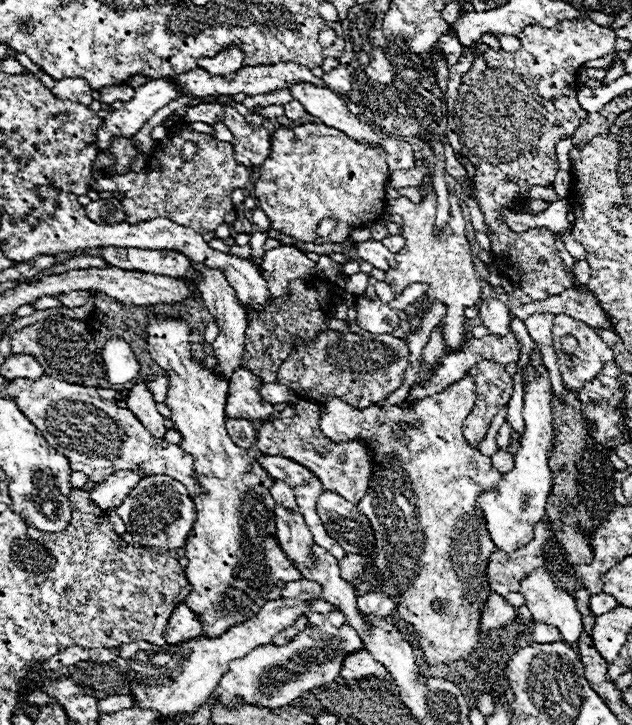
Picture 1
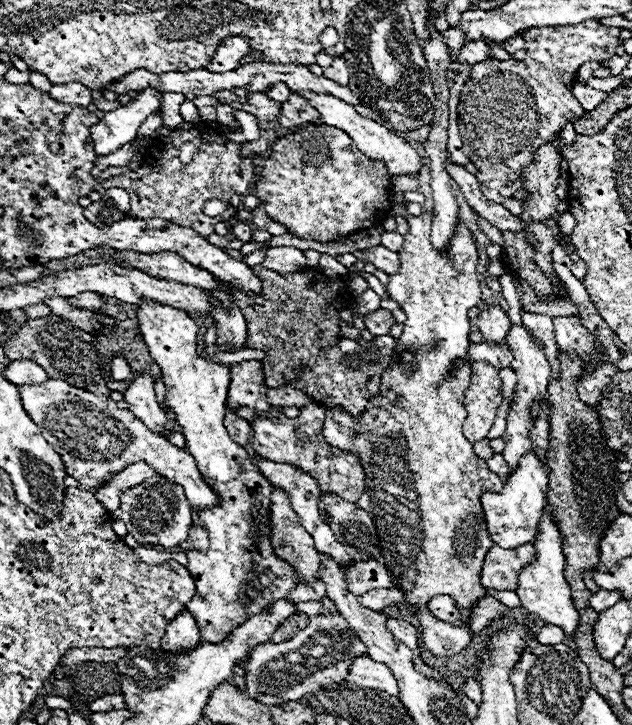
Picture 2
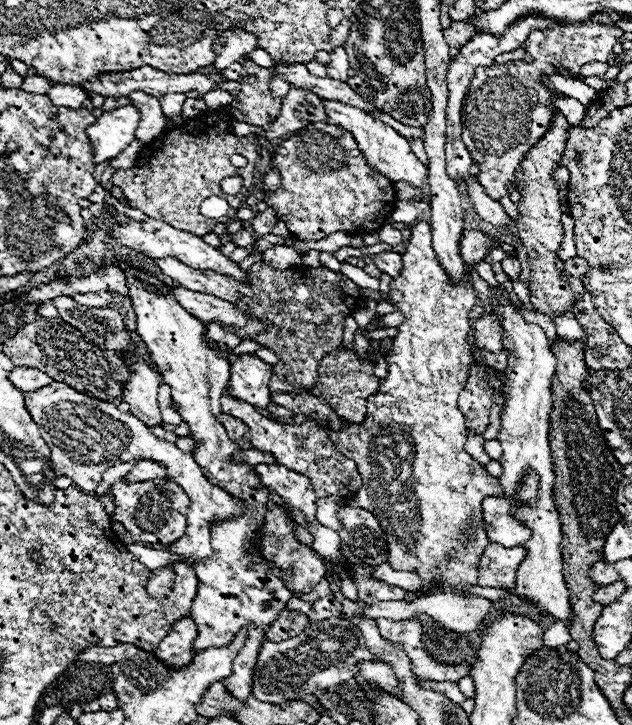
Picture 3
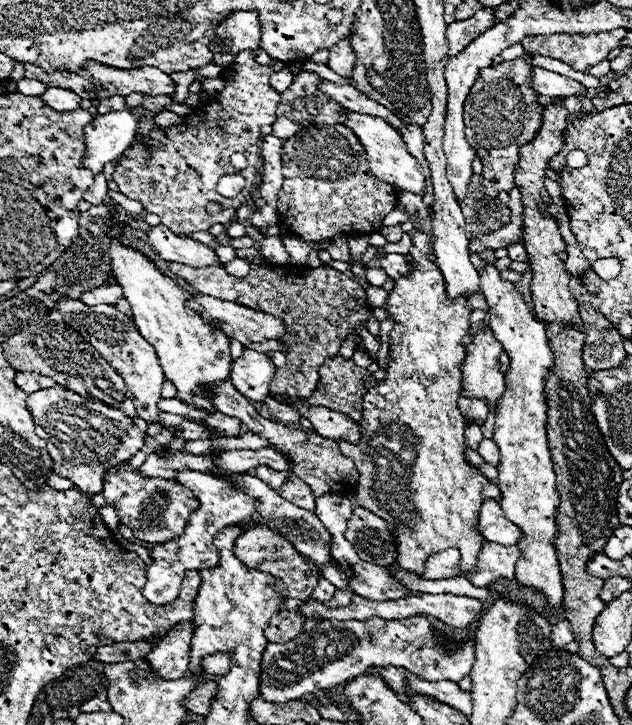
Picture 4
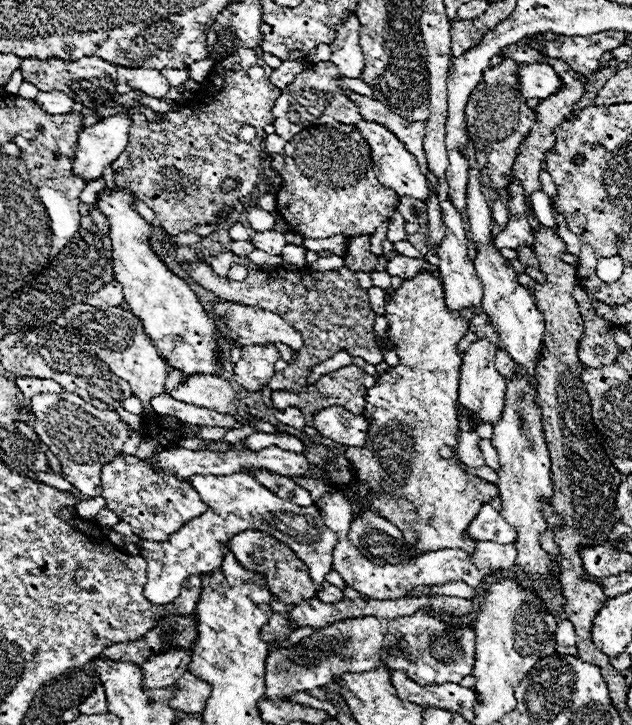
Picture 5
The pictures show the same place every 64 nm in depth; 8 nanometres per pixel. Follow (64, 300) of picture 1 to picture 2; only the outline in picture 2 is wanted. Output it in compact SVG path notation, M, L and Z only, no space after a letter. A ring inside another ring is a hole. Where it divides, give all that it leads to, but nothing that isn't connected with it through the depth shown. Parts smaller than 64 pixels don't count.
M80 292L76 296L70 296L68 302L74 308L86 308L86 310L100 310L102 306L102 298L96 296L96 292Z

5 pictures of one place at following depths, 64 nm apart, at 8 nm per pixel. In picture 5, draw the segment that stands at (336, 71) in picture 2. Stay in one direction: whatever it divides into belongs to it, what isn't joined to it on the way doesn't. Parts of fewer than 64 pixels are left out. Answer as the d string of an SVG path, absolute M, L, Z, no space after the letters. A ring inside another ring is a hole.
M352 14L344 24L336 28L336 40L330 44L332 56L330 62L334 62L342 76L358 78L362 74L362 50L358 46L358 32L360 22L356 14Z

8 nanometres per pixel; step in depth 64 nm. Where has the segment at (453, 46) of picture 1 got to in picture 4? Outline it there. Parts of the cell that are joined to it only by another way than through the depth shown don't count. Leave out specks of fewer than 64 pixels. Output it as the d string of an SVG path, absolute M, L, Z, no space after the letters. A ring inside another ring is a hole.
M484 8L468 20L456 20L446 28L446 40L450 44L450 56L458 56L476 36L492 26L494 8Z

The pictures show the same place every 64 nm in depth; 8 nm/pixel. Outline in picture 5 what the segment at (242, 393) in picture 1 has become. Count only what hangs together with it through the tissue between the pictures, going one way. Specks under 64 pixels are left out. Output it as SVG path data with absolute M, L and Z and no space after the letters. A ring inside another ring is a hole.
M252 344L252 348L242 348L242 358L234 364L234 380L248 392L260 392L274 376L274 362L278 358L280 352L274 348L274 344Z

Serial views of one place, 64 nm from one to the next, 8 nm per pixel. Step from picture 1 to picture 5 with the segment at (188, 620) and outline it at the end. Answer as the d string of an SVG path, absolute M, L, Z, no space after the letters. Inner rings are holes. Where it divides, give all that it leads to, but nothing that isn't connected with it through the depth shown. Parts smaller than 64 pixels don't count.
M168 648L152 654L144 664L144 688L164 688L174 684L190 664L190 652L184 648Z

